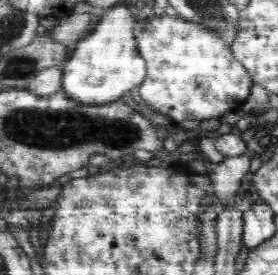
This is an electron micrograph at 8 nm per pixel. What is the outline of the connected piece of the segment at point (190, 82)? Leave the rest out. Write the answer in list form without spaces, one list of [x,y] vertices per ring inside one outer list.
[[[160,16],[150,18],[138,32],[136,32],[135,44],[137,52],[145,60],[147,76],[139,89],[140,103],[150,104],[155,112],[160,112],[167,118],[179,124],[184,120],[210,120],[220,118],[228,111],[240,108],[242,102],[251,94],[255,83],[252,81],[248,71],[233,56],[231,48],[224,43],[224,38],[208,26],[200,25],[198,22],[188,22],[186,18],[172,18],[172,16]]]

